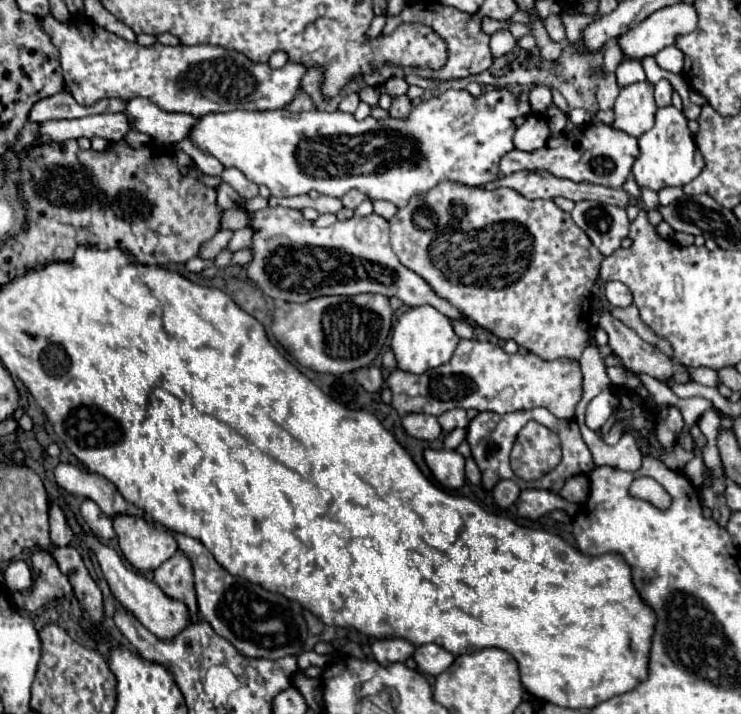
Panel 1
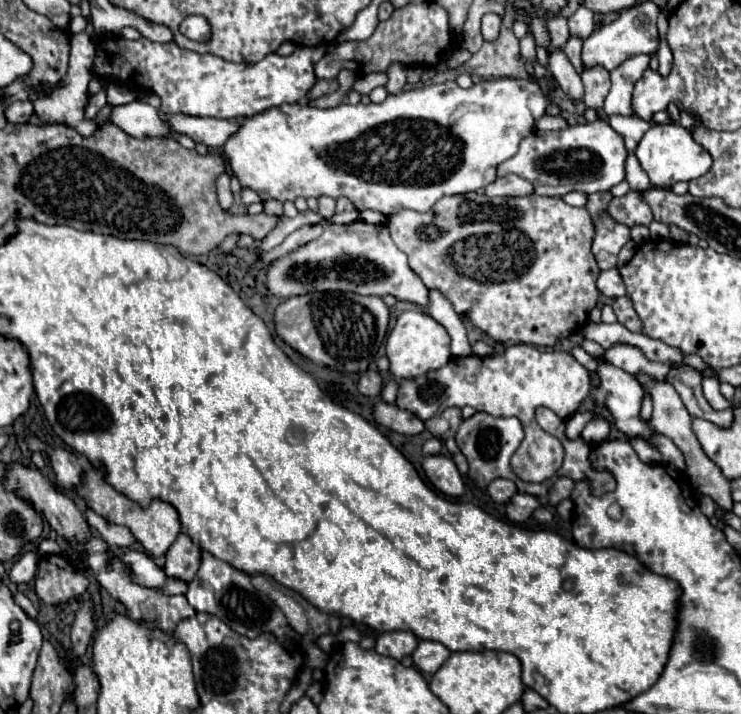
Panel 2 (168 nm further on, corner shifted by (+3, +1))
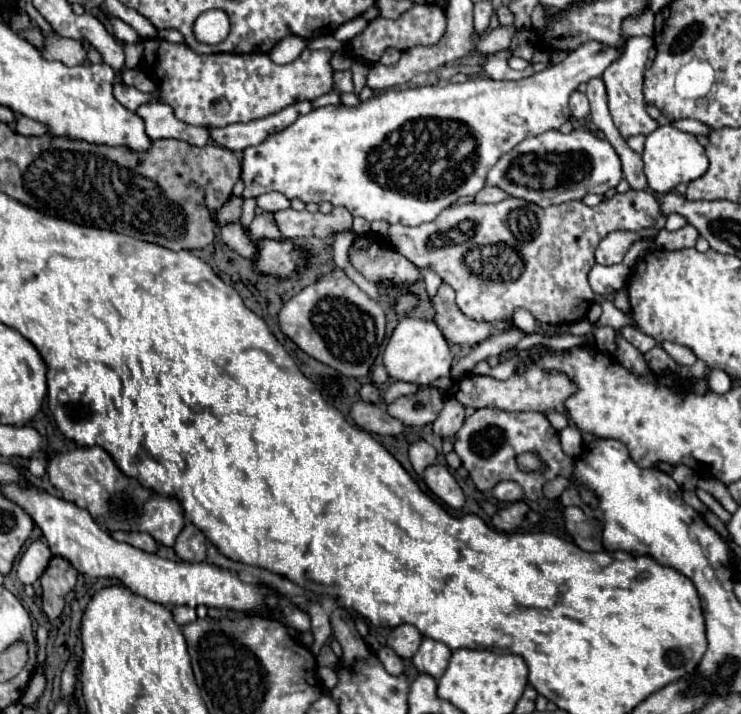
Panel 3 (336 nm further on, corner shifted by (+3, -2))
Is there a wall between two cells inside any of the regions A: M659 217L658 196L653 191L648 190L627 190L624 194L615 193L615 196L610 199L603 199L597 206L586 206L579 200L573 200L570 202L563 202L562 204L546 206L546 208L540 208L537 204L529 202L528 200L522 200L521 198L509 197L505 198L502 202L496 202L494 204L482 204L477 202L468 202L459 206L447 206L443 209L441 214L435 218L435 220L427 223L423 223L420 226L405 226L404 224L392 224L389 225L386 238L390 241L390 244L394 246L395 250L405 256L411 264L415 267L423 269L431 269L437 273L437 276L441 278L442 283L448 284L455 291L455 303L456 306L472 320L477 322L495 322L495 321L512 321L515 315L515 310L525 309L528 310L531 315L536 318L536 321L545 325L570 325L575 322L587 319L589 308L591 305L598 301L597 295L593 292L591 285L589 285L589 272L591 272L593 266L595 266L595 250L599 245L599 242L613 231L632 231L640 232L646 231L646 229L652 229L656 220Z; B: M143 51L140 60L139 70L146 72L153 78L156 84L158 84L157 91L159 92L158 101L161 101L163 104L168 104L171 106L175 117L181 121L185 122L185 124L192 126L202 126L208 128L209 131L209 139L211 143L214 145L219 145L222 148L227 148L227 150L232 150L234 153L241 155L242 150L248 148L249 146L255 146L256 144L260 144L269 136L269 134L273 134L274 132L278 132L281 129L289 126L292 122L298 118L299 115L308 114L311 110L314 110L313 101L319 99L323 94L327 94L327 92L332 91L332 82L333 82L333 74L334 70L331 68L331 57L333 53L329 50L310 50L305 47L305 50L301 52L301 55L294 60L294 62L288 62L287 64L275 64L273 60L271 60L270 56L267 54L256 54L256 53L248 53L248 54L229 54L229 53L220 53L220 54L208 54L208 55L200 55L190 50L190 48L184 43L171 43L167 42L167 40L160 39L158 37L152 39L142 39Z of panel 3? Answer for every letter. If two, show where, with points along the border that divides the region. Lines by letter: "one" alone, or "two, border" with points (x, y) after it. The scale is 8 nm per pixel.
A: one
B: two, border (312, 101), (309, 99), (295, 101), (269, 116), (208, 128)

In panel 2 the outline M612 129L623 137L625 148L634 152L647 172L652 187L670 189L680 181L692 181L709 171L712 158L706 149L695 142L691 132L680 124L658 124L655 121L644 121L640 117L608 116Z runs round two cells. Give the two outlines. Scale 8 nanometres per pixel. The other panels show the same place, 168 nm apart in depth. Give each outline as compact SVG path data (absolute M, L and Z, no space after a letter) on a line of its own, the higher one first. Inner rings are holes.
M621 115L608 116L608 123L616 133L623 137L628 152L634 152L643 134L658 124L653 120L644 121L640 117L623 117Z
M657 124L651 127L643 134L634 153L643 170L647 172L652 187L663 189L670 189L680 181L688 182L705 175L712 164L711 155L680 124Z

